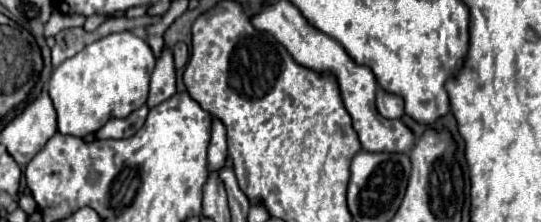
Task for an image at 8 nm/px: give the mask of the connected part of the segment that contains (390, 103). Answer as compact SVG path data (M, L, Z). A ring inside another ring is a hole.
M377 89L377 111L381 113L381 117L385 119L399 119L403 115L403 101L397 95L385 93L383 89Z

